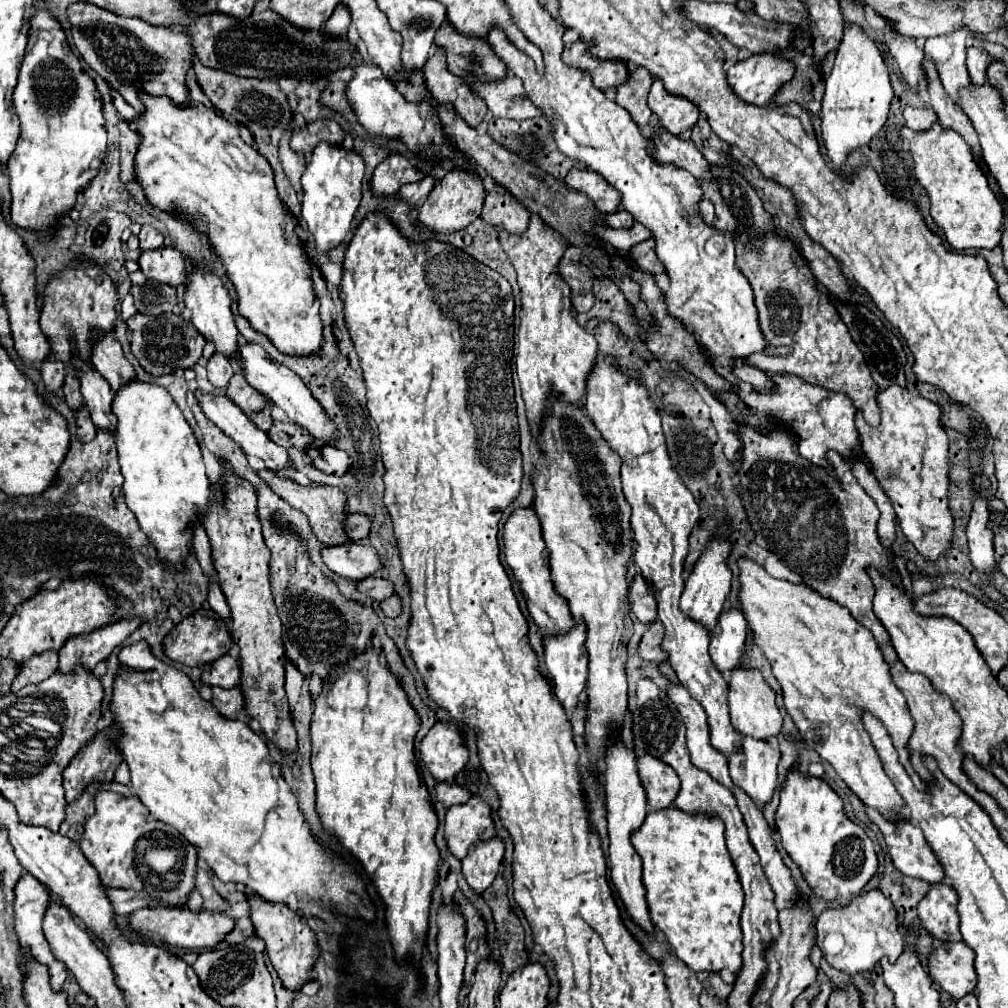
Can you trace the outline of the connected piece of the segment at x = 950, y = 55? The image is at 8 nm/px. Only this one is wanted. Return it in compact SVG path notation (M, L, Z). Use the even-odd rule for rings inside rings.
M958 28L952 34L928 38L924 44L924 52L936 64L942 86L956 106L962 106L960 90L970 86L970 76L966 70L966 40L968 32Z

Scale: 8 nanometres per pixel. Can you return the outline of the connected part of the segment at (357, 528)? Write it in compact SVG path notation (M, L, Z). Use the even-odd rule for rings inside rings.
M346 514L344 532L348 534L350 542L364 540L368 536L368 530L370 530L370 522L368 522L366 516L362 516L362 514Z

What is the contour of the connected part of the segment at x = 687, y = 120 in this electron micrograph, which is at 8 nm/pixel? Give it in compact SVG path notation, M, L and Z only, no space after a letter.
M654 78L650 86L648 106L670 134L678 134L684 128L692 128L698 120L698 108L692 102L686 102L686 98L674 98L672 94L668 94L660 78Z

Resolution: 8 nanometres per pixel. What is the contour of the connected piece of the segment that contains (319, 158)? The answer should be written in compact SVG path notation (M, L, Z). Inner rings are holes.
M320 142L314 148L310 164L306 166L306 172L302 176L302 188L304 188L302 218L308 224L310 234L314 236L316 252L328 254L330 250L336 250L348 236L356 208L362 198L360 188L362 176L364 176L364 162L358 154L346 152L344 148L338 146L330 146L326 142ZM330 202L342 202L342 204L338 208L332 208Z

